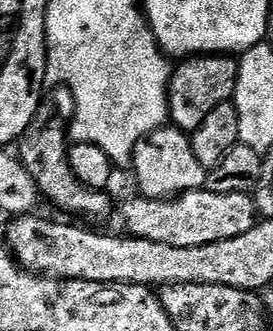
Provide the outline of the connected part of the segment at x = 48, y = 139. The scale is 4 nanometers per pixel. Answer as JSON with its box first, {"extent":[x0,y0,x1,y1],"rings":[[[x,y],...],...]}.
{"extent":[19,109,109,219],"rings":[[[48,109],[42,110],[27,125],[19,140],[19,158],[27,173],[33,178],[38,192],[45,195],[57,207],[70,211],[73,215],[86,215],[89,219],[97,219],[109,211],[108,194],[105,191],[90,191],[88,187],[80,186],[76,179],[71,177],[69,170],[69,149],[67,142],[66,120],[52,115]]]}

